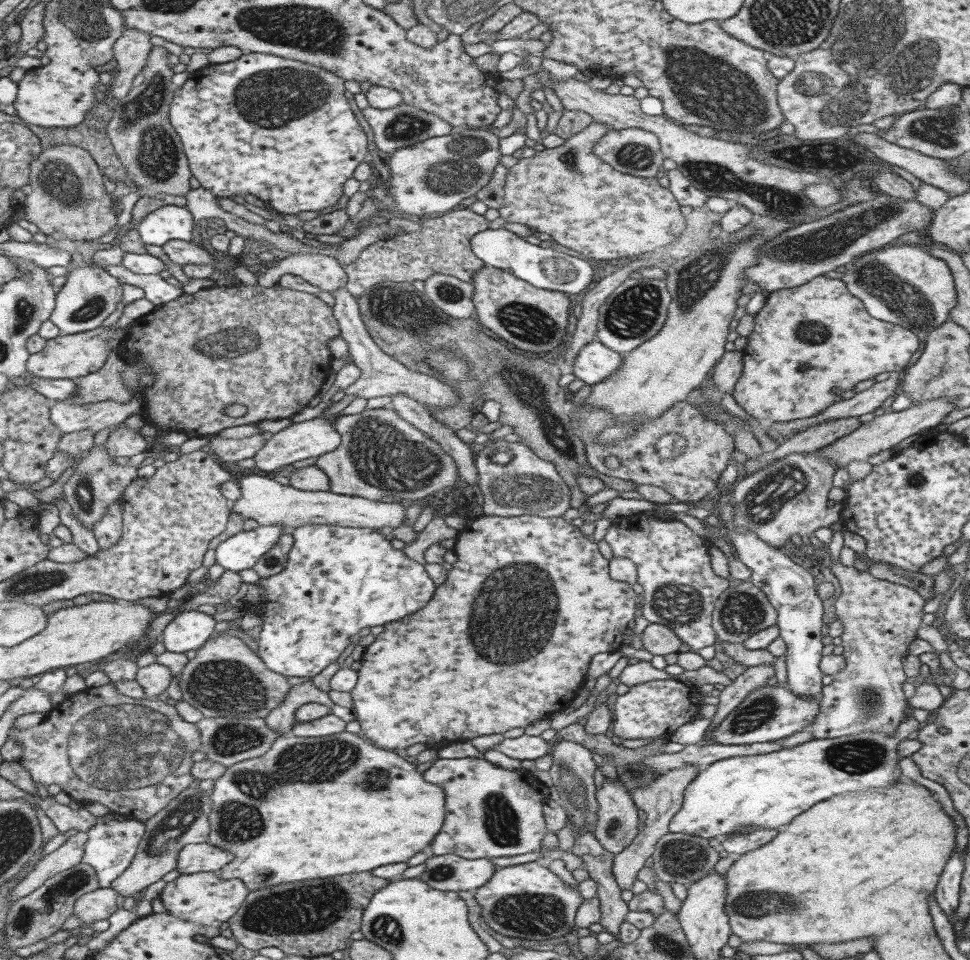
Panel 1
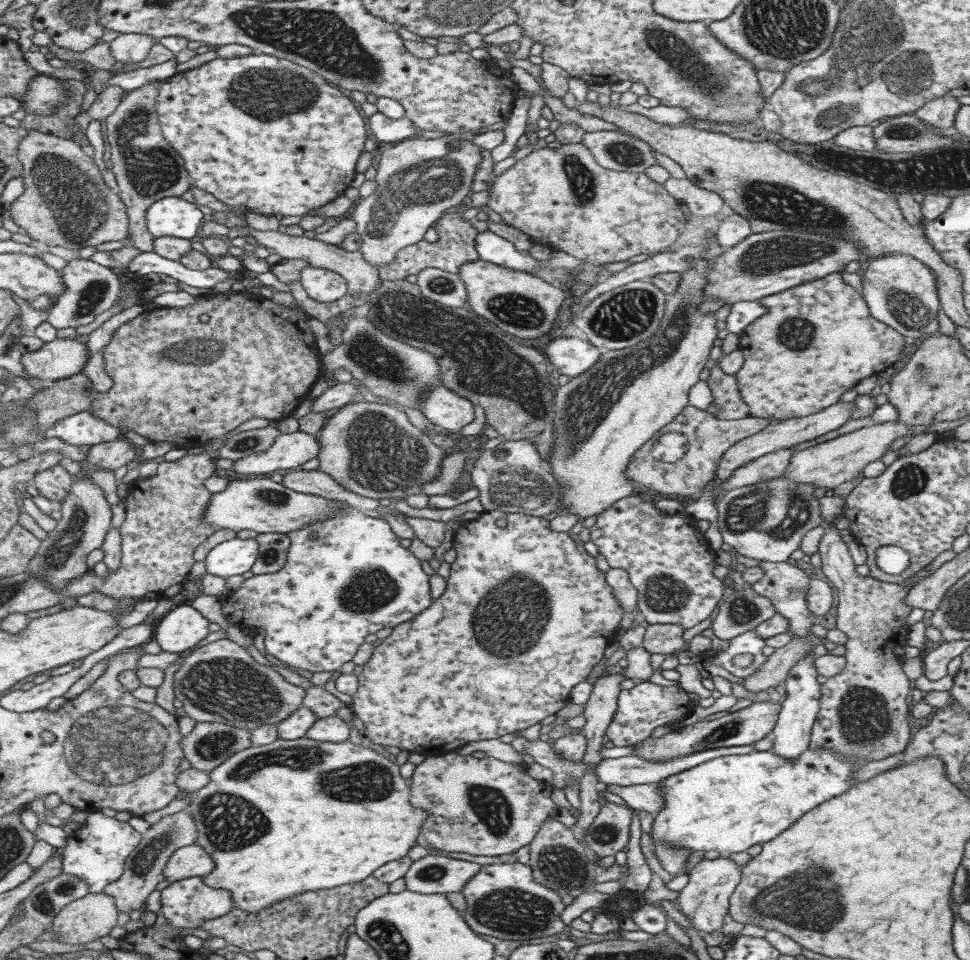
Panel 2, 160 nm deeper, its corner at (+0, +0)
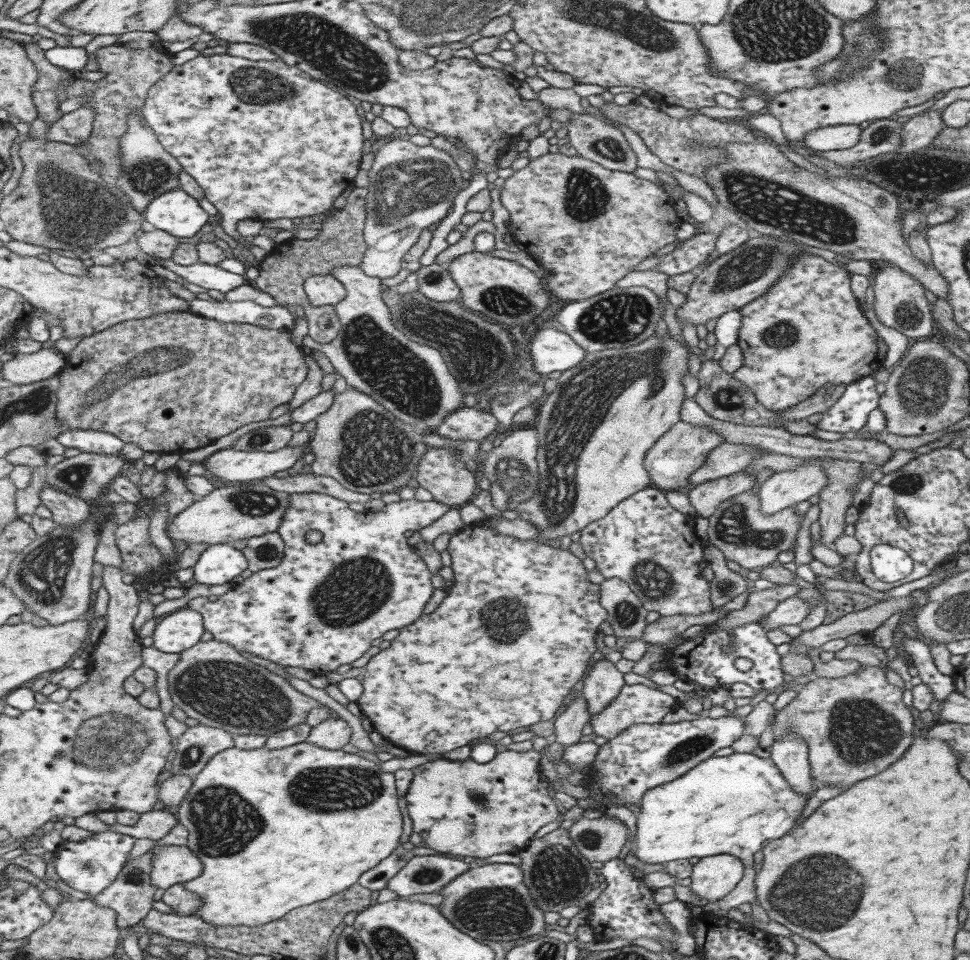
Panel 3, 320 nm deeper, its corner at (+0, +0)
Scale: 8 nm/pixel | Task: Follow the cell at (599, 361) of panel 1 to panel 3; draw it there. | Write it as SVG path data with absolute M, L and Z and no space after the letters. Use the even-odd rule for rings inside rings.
M552 326L536 330L529 342L529 358L533 370L543 376L555 370L561 372L573 368L583 360L584 354L584 349L568 334Z

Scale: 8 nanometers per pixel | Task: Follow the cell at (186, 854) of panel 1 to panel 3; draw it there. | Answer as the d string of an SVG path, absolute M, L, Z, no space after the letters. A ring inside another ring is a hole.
M185 845L153 847L150 863L149 884L163 889L197 879L202 869L201 861Z

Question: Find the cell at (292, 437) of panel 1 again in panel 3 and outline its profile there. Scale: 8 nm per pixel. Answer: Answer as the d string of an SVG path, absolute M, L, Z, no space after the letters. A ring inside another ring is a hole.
M229 446L218 450L201 463L208 476L212 475L225 482L247 483L271 476L274 472L291 468L302 455L303 446L280 448L275 451L242 451Z

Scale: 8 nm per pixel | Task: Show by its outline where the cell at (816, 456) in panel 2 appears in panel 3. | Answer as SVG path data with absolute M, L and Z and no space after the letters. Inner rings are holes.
M820 457L816 458L816 460L806 459L806 462L802 462L797 468L790 468L789 470L782 470L781 472L773 473L769 478L767 478L759 487L756 495L759 499L759 511L763 514L775 514L785 508L789 508L789 506L794 506L801 500L807 500L809 496L813 496L813 494L818 494L819 491L822 490L823 487L827 484L826 474L824 474L824 466L822 464L825 461L838 461L839 458L836 457Z

